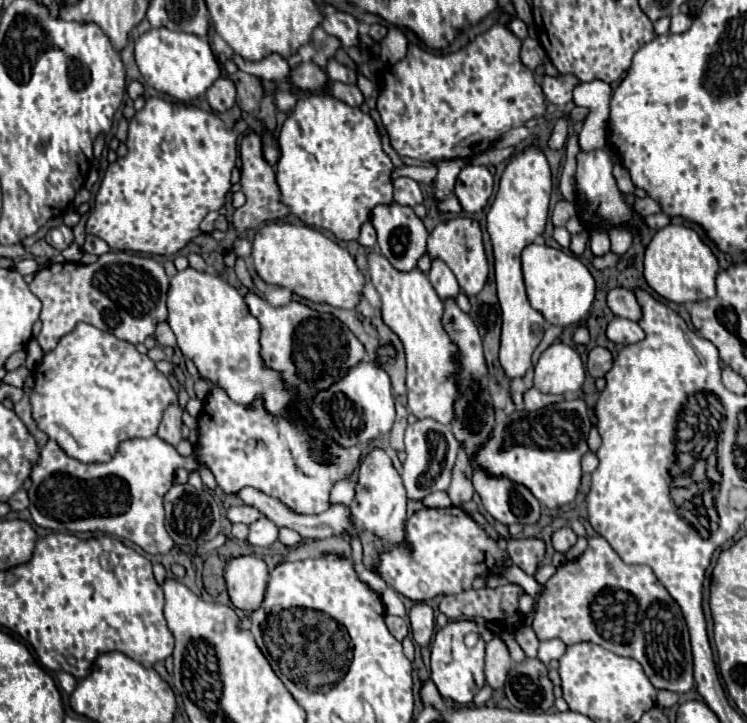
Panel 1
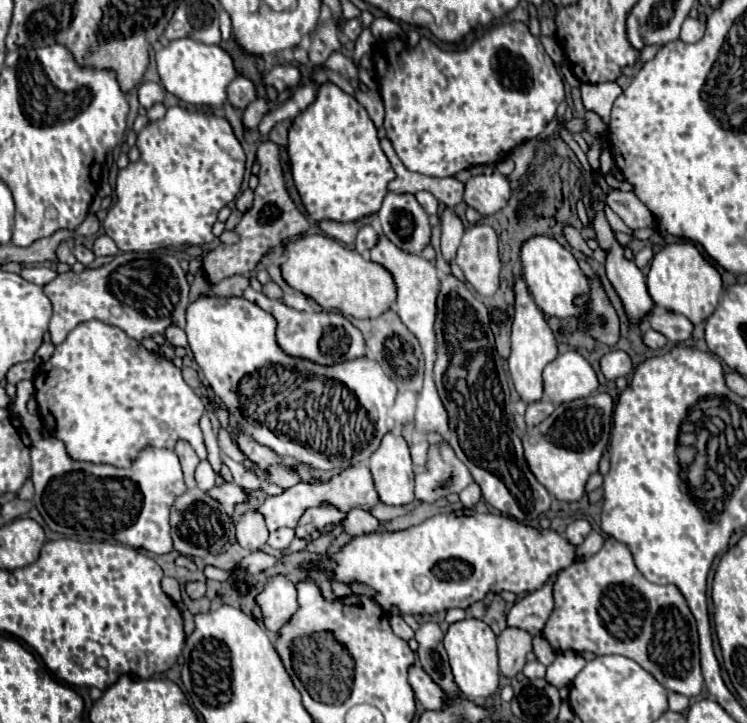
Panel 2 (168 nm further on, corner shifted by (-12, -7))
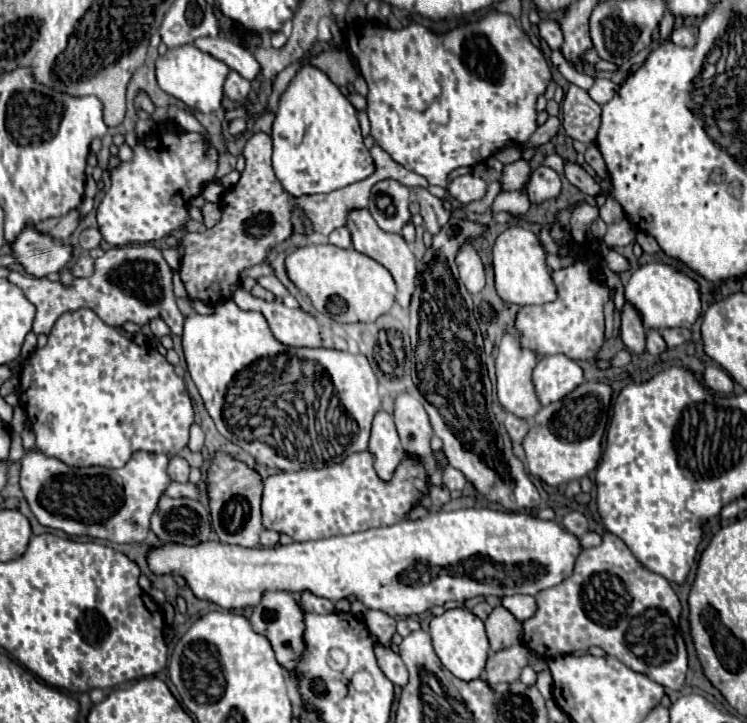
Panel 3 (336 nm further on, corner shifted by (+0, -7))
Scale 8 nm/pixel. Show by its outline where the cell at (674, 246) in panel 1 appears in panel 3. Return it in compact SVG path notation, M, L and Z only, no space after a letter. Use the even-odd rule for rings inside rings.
M646 263L638 267L632 273L624 289L624 295L626 301L640 313L642 323L648 329L662 331L668 327L692 327L702 311L698 283L686 277L684 273L672 269L670 265L662 265L662 263Z

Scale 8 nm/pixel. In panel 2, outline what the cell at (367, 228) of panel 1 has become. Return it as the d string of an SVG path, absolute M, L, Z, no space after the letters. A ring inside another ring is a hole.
M372 225L362 227L362 229L358 231L358 235L356 235L356 251L358 251L358 253L370 251L370 249L378 243L378 239L380 239L380 233L378 233Z

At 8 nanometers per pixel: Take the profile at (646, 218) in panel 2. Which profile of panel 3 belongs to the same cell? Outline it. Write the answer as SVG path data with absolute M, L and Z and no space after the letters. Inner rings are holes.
M564 161L564 175L566 179L576 185L582 193L594 197L600 193L600 185L578 165L578 163L572 163L572 161Z

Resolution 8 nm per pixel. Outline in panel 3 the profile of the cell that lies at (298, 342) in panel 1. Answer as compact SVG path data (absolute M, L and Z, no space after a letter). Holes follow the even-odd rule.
M242 287L234 293L232 299L234 299L234 303L236 303L240 309L244 309L244 311L260 311L260 313L266 317L266 321L268 321L268 325L270 325L274 337L276 337L280 343L288 345L288 347L328 347L328 349L340 349L340 351L346 349L346 341L344 341L340 335L334 335L330 327L320 325L310 313L306 313L306 311L302 311L302 309L288 309L280 299L268 303L268 301L264 301L264 299L256 299L256 297L250 295L248 291L244 291Z

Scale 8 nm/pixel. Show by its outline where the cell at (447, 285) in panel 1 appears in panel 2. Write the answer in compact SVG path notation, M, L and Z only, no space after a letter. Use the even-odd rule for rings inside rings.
M446 209L442 215L442 257L446 263L454 261L462 233L464 233L462 221L450 209Z

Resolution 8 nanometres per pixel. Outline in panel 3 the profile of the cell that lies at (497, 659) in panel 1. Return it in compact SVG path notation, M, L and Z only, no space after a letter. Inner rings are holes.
M502 605L494 607L484 623L492 651L500 651L522 641L522 623Z

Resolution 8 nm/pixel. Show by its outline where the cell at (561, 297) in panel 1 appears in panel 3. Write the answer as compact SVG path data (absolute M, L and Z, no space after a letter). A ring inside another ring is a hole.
M508 227L502 231L492 247L492 265L496 275L498 295L516 305L542 305L556 299L556 287L550 277L550 267L544 263L544 249L540 247L538 235L524 227Z

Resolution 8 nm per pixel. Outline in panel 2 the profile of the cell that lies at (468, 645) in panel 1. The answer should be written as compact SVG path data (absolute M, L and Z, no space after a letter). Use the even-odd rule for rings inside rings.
M464 619L464 621L452 623L444 637L444 649L450 657L450 669L452 669L456 685L470 701L480 701L496 693L498 679L500 679L497 636L484 621Z

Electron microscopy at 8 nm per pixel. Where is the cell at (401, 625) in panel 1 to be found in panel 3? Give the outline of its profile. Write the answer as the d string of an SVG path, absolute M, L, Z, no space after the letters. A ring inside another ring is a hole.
M368 611L364 615L364 625L370 631L370 635L384 645L390 645L390 639L396 633L396 619L382 611Z

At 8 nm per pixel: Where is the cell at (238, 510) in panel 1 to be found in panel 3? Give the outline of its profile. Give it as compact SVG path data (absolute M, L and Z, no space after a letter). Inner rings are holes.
M360 451L348 455L344 463L326 465L321 469L302 469L292 473L276 473L264 479L264 495L262 495L262 517L264 527L286 533L294 541L310 541L310 539L324 539L332 535L356 533L366 531L370 527L384 527L394 525L408 519L412 507L428 493L428 475L424 465L418 457L404 455L400 465L396 467L390 481L382 481L374 471L374 459L370 451Z

